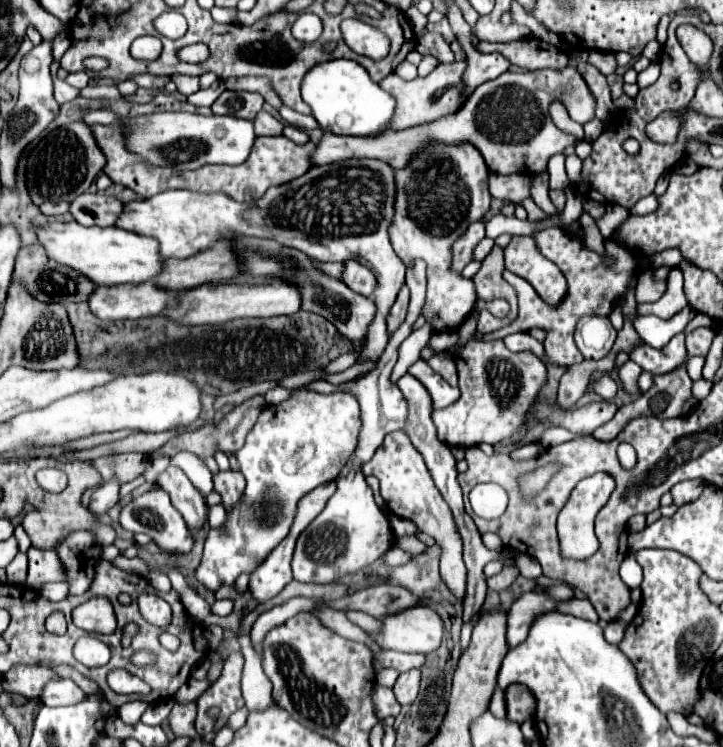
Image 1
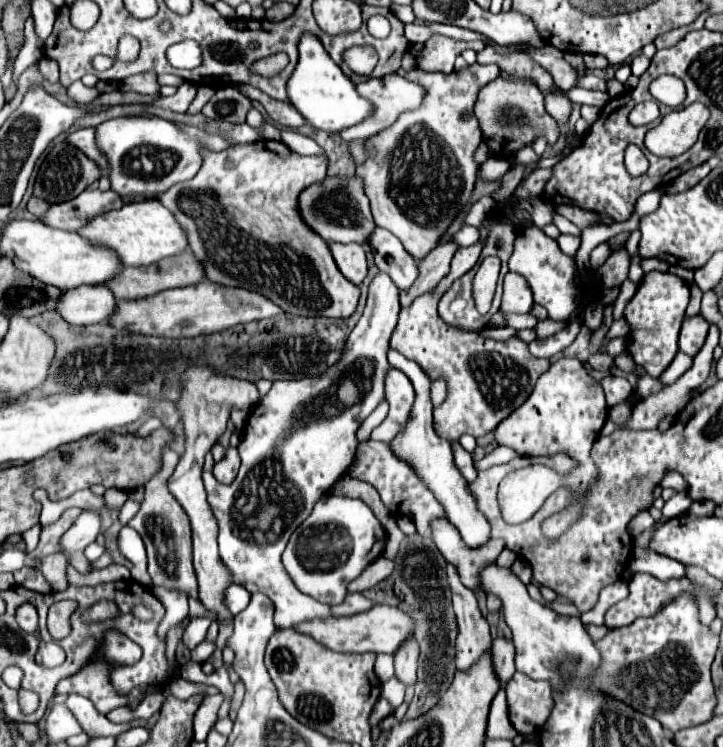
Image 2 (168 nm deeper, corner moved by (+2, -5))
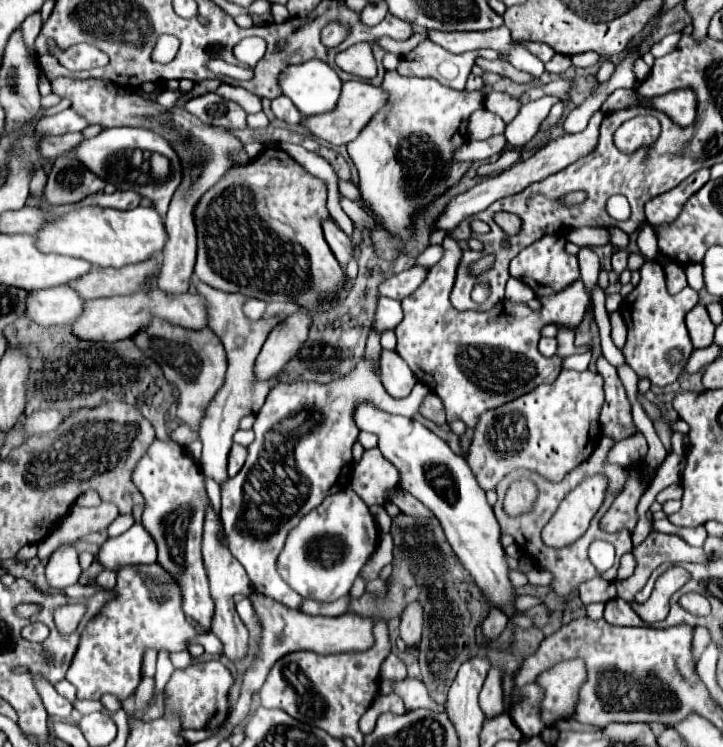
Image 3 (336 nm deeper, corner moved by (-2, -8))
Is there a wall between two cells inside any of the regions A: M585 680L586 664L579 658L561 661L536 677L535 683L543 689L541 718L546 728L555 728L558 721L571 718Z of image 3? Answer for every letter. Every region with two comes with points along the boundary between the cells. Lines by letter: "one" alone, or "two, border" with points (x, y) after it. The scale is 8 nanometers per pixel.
A: one

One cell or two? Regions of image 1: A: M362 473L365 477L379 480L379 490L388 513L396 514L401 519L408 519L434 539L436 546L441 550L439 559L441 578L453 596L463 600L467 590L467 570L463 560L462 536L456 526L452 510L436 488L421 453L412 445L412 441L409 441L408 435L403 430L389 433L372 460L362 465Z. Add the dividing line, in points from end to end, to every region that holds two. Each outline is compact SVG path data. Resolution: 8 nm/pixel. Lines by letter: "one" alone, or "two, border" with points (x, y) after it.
A: one

